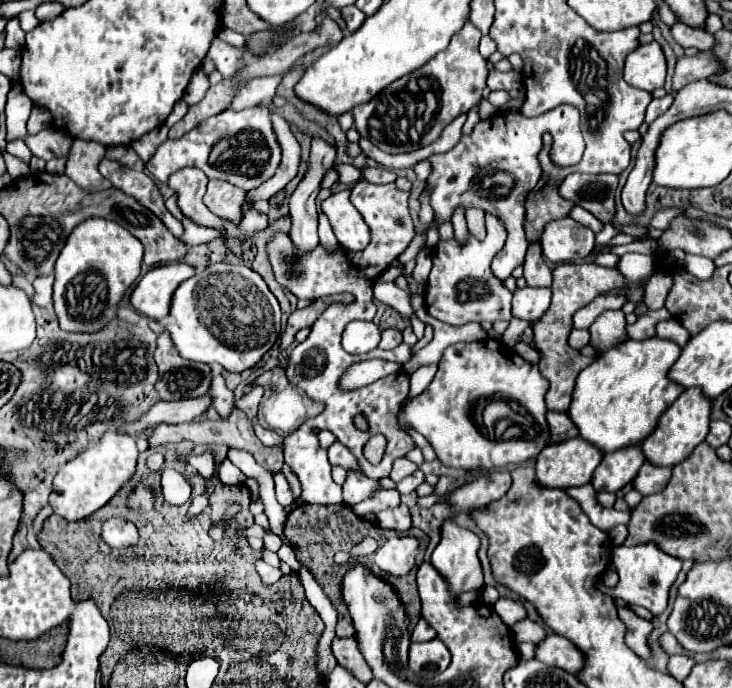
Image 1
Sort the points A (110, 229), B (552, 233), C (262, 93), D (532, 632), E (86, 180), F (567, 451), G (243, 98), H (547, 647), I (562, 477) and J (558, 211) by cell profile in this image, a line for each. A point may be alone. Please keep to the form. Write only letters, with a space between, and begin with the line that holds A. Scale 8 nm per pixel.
A
B
C G
D
E
F I
H
J

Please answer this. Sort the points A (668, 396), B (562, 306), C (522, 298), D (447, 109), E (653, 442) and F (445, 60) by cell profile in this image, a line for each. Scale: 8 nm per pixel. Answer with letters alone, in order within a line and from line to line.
A
B
C
D F
E

